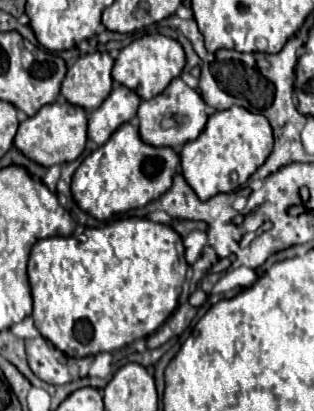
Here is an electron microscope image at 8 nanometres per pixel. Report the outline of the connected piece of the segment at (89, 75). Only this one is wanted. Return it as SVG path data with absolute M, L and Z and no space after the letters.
M108 52L80 56L62 82L62 96L86 112L98 108L112 90L114 58Z

